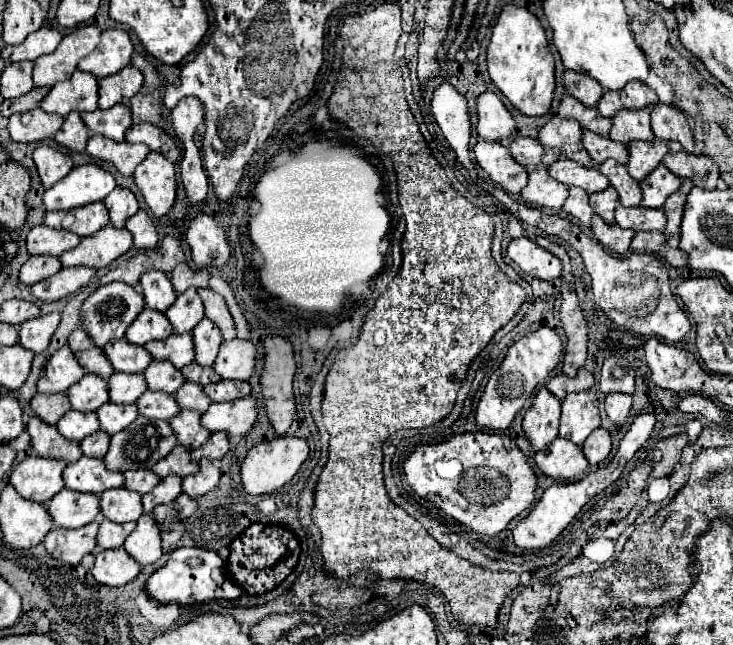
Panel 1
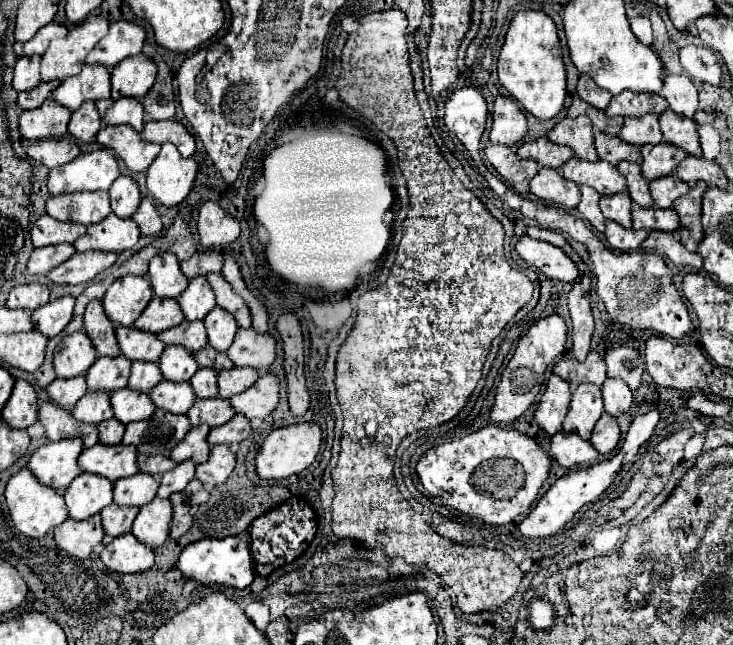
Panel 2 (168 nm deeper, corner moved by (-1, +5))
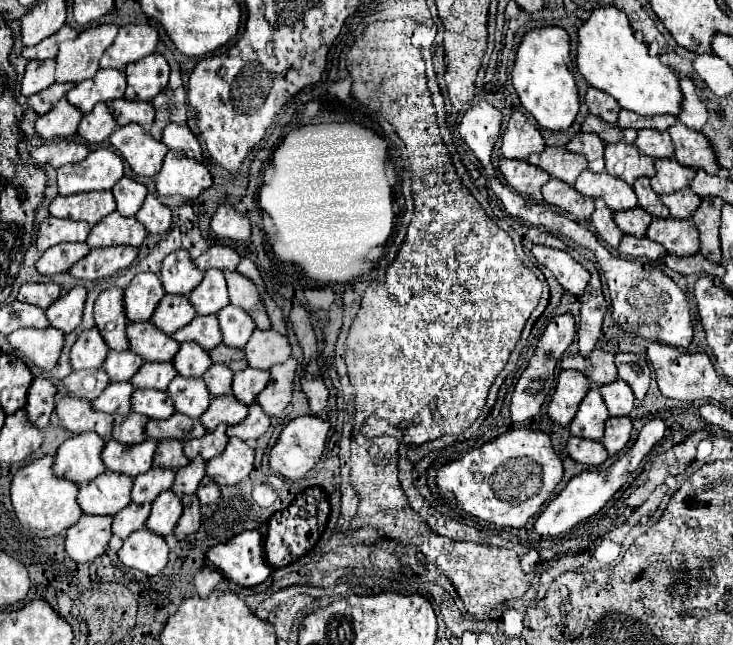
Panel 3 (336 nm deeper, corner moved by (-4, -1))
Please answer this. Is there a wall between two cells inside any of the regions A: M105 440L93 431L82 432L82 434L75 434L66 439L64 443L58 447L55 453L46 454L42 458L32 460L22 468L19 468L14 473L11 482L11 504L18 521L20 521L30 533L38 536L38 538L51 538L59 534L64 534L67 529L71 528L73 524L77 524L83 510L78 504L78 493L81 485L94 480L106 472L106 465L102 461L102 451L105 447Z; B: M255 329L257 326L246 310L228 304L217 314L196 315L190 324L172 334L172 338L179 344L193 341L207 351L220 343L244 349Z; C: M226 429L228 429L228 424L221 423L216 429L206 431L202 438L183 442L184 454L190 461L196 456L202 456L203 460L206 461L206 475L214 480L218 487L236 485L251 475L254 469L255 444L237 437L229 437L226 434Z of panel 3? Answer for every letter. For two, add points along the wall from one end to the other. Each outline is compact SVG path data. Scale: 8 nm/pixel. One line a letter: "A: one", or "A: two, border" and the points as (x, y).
A: two, border (55, 453), (52, 464), (53, 471), (60, 476), (81, 484)
B: two, border (217, 314), (218, 327), (221, 330), (223, 342)
C: two, border (229, 437), (223, 450), (206, 461)

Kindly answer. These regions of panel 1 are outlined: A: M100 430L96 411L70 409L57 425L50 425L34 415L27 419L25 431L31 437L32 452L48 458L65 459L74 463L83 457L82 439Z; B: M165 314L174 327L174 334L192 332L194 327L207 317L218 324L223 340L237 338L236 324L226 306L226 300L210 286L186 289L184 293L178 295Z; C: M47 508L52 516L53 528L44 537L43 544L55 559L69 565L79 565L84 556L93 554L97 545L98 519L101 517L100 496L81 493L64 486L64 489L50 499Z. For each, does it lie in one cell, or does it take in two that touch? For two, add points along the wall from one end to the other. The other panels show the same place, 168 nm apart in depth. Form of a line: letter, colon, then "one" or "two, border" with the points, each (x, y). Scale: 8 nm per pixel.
A: two, border (55, 425), (61, 434), (79, 443)
B: two, border (197, 289), (196, 291), (201, 299), (205, 316)
C: two, border (97, 520), (95, 519), (78, 528), (53, 526)

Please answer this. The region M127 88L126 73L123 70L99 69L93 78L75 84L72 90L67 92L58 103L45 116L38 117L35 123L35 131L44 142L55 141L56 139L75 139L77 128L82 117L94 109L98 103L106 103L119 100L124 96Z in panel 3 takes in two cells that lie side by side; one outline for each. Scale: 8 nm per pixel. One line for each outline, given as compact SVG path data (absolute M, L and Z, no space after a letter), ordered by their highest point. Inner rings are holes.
M99 69L93 78L75 84L66 94L71 105L85 115L92 112L98 103L119 100L127 88L126 73L123 70Z
M62 97L45 116L38 117L35 131L44 142L75 139L77 128L85 114Z

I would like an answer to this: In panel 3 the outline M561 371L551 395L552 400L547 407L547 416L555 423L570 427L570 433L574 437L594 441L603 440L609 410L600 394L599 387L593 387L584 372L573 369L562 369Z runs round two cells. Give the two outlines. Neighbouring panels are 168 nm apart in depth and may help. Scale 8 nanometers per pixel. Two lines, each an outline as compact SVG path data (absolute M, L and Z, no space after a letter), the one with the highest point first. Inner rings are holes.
M573 369L561 371L547 407L547 416L551 421L569 427L592 385L584 372Z
M592 386L569 425L570 433L574 437L601 441L608 417L609 410L600 394L599 387Z

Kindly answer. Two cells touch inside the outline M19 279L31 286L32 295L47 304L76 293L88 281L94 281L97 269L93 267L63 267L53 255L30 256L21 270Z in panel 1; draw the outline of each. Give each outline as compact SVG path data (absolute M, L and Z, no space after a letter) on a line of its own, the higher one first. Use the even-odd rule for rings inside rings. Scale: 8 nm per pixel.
M53 255L30 256L19 271L19 279L22 283L32 286L39 281L52 277L62 268L59 257Z
M63 267L52 275L31 286L32 295L47 304L56 304L57 300L64 301L64 297L76 293L88 281L94 281L97 269L93 267Z

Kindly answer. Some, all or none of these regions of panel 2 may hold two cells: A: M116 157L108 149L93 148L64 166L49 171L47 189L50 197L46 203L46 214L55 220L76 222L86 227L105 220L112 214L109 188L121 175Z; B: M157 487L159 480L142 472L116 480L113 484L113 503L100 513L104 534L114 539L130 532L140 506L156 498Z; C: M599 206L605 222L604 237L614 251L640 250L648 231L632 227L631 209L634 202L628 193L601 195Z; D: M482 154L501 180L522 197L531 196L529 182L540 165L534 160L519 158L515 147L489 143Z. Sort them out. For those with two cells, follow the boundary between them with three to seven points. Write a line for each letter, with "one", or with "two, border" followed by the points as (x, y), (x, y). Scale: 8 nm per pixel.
A: two, border (107, 191), (76, 191), (50, 196)
B: two, border (113, 503), (126, 505), (139, 507)
C: two, border (606, 221), (612, 220), (625, 227), (632, 227)
D: one

